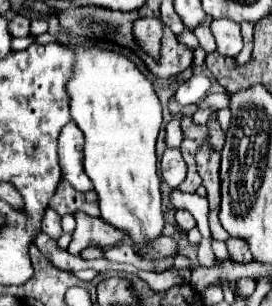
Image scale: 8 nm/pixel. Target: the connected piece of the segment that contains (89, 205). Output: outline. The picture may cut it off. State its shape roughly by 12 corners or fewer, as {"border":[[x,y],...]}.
{"border":[[59,183],[49,201],[61,217],[85,211],[99,215],[95,191],[81,193],[71,183]]}

